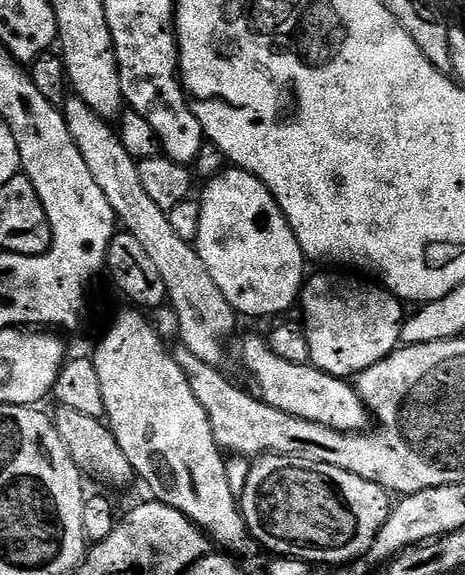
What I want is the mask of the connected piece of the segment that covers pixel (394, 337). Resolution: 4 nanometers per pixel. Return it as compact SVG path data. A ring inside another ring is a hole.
M346 273L330 274L334 275L311 274L303 282L301 318L308 337L310 363L337 379L349 380L398 350L402 343L404 303L377 282L362 277L349 279Z

